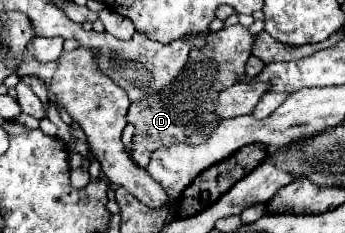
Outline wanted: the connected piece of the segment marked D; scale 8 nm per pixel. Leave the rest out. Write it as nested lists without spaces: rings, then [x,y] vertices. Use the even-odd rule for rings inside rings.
[[[231,26],[215,34],[207,34],[205,46],[189,54],[183,72],[167,84],[167,88],[155,96],[131,102],[127,114],[127,122],[135,126],[131,158],[141,168],[149,164],[151,152],[165,148],[167,144],[201,144],[207,140],[207,132],[211,132],[211,128],[221,120],[215,116],[215,96],[245,76],[245,62],[251,56],[251,44],[253,36],[245,26]]]

